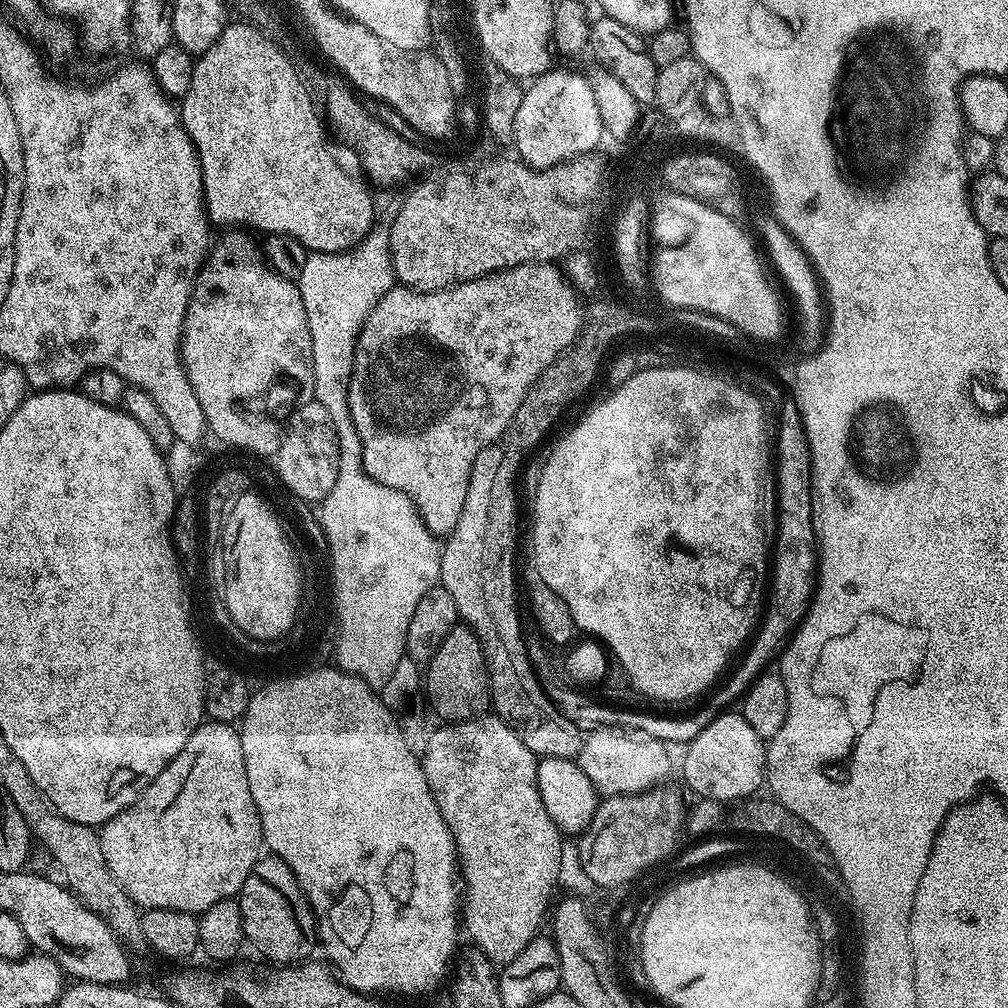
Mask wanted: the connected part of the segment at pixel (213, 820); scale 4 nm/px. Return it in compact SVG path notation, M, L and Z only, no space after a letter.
M205 722L190 734L190 739L186 741L186 746L178 750L178 754L146 786L146 790L136 799L129 808L114 814L99 829L100 841L102 842L102 854L106 857L106 866L110 866L110 874L122 882L122 890L130 894L130 898L141 909L165 908L166 910L182 910L183 912L201 913L210 910L214 902L222 902L239 897L242 886L246 878L250 878L250 870L262 858L262 849L265 847L264 835L262 834L262 822L258 818L258 810L254 806L254 798L250 794L250 782L246 782L246 758L242 754L242 738L239 731L232 724L218 724L215 722Z

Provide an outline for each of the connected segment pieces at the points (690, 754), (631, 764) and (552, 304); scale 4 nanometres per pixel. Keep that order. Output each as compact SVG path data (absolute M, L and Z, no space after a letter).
M736 710L720 713L710 726L706 726L693 740L689 740L684 752L684 780L692 792L708 800L732 800L743 802L755 797L766 784L766 742L754 734L750 722Z
M603 728L589 733L577 756L577 764L603 797L627 796L651 791L668 776L672 762L669 747L652 737L635 736Z
M533 262L531 264L519 264L513 268L507 268L501 272L491 272L489 276L483 276L477 280L471 280L465 284L456 284L453 288L443 288L437 292L415 292L412 288L405 288L403 286L394 286L387 292L381 300L374 306L374 310L370 310L370 314L366 318L366 322L360 331L360 337L356 343L356 353L354 354L354 366L352 367L352 377L350 378L350 386L348 387L348 405L350 406L350 414L354 426L358 430L358 438L362 442L362 462L364 469L368 471L368 476L382 486L390 486L394 490L398 490L402 494L406 494L412 500L412 505L418 510L418 514L422 518L422 522L432 532L432 535L437 538L447 538L449 534L458 526L458 520L462 518L462 510L466 506L466 492L470 486L470 476L472 474L472 467L474 460L478 458L478 454L482 454L482 450L486 450L491 444L497 443L507 433L508 423L511 422L510 417L512 412L515 412L516 404L519 403L519 398L523 396L524 390L531 383L533 376L540 368L559 352L564 344L571 340L572 333L576 331L576 308L573 307L572 296L569 296L569 281L566 279L565 273L556 269L557 265L552 262Z

